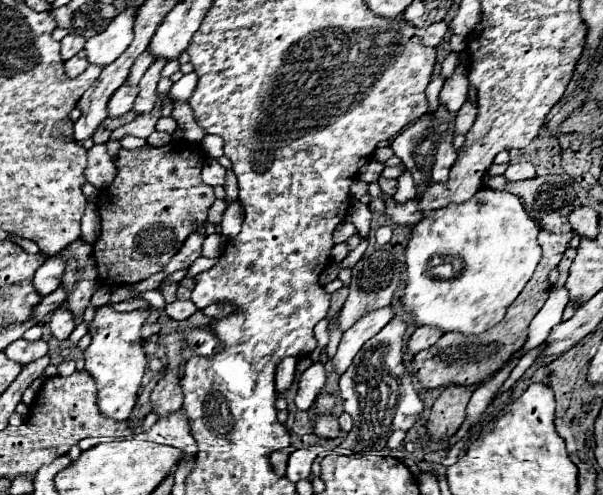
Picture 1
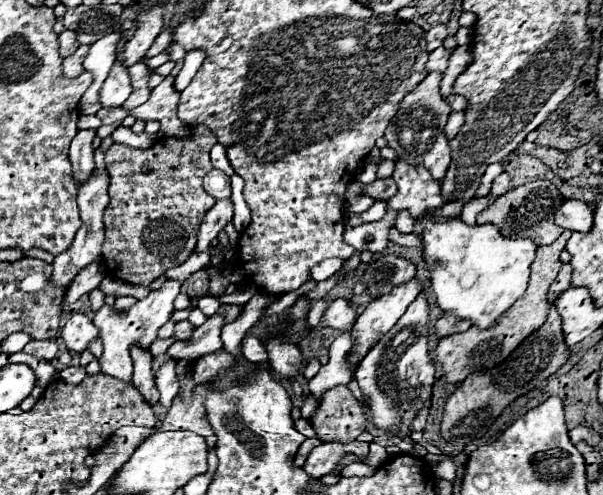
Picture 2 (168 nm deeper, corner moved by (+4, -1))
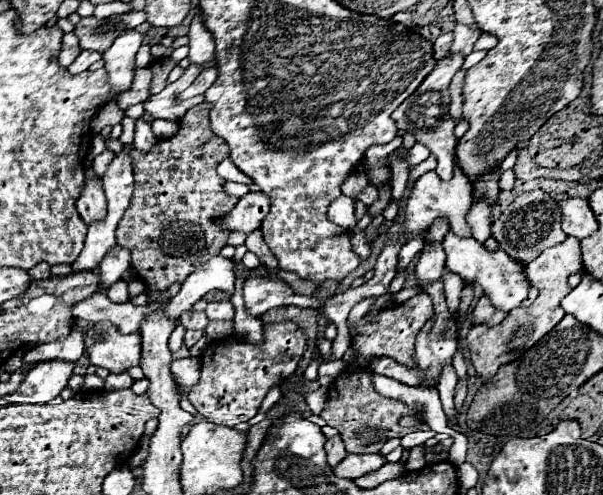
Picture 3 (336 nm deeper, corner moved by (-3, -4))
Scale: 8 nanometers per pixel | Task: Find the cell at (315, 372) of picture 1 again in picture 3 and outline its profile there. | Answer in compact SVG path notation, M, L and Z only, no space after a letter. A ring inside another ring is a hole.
M371 373L373 389L385 397L393 397L401 403L405 403L409 409L419 411L423 423L435 431L435 433L447 433L447 419L441 409L439 393L437 389L421 389L421 387L409 387L405 383L399 383L395 379Z

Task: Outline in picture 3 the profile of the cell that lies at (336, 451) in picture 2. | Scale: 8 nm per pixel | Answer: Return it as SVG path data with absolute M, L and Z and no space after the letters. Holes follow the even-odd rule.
M371 453L371 455L347 455L339 465L333 467L333 473L337 477L345 477L345 479L355 479L361 477L369 471L379 469L385 463L381 453Z

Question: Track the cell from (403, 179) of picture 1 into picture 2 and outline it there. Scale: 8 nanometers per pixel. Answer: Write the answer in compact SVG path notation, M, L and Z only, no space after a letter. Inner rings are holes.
M400 212L398 214L398 218L396 218L396 230L400 232L400 234L410 234L410 232L414 232L414 218L408 214L408 212Z

